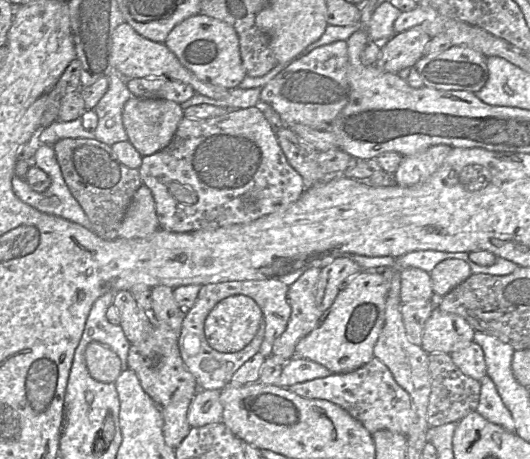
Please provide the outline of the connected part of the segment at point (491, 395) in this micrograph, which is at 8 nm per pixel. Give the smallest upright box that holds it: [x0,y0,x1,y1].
[476,375,514,432]

